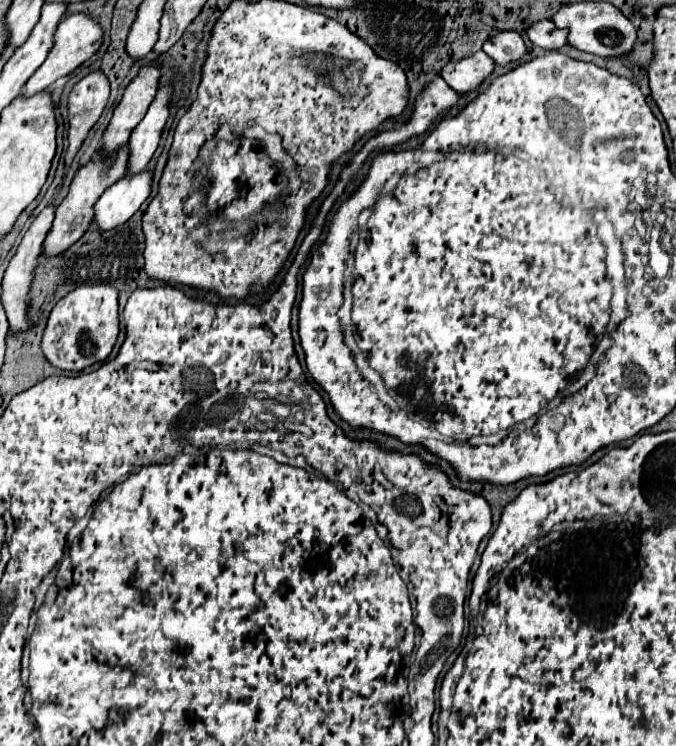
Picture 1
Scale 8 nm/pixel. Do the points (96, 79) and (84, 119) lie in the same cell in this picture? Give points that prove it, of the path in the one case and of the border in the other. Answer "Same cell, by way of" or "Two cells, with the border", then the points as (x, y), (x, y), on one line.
Same cell, by way of (96, 111)

